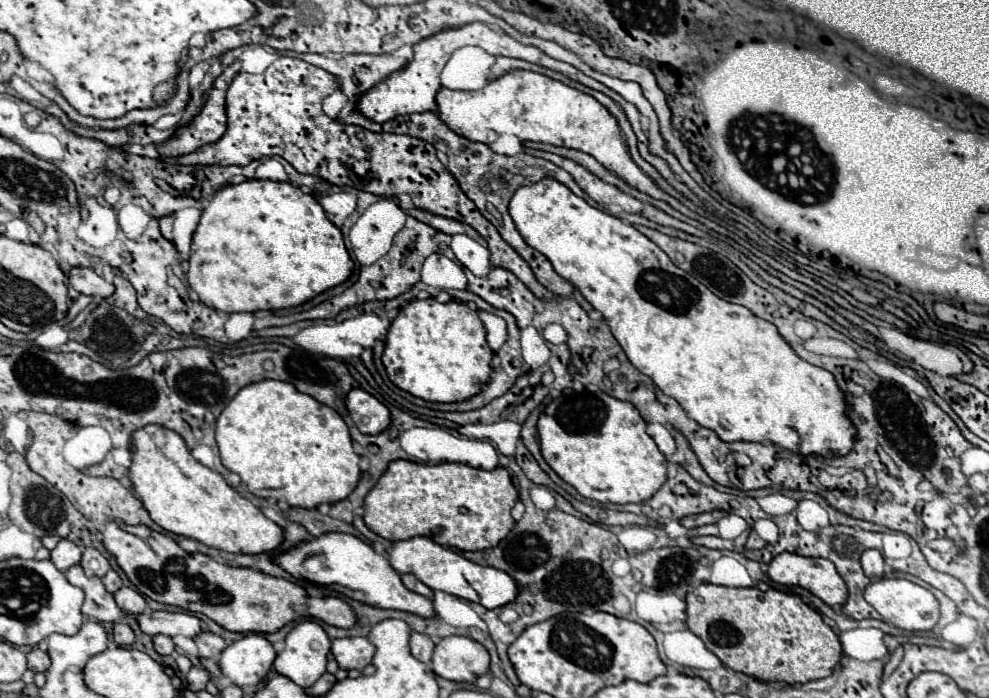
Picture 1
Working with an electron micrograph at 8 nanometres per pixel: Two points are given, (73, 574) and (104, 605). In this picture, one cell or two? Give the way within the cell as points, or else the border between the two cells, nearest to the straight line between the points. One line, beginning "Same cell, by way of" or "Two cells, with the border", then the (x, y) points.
Same cell, by way of (90, 589)

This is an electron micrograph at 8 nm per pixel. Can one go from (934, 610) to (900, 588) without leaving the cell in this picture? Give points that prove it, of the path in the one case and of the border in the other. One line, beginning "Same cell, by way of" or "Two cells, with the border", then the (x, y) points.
Same cell, by way of (918, 594)

